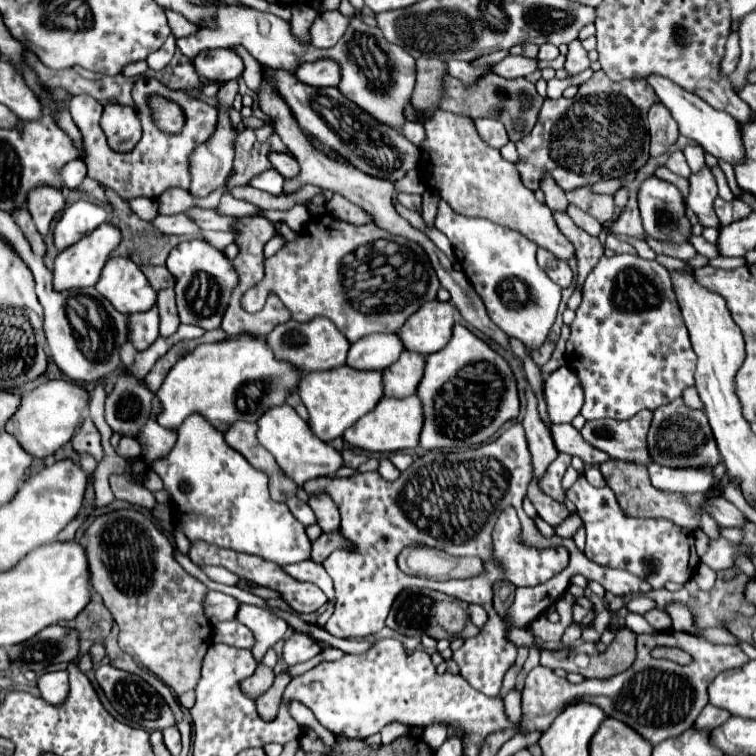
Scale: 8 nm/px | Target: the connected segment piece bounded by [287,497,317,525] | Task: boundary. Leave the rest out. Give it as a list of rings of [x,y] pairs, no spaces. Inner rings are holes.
[[[291,497],[291,499],[287,501],[287,507],[291,509],[291,513],[293,513],[293,515],[303,523],[303,525],[315,525],[315,523],[317,523],[315,513],[313,513],[311,507],[309,507],[307,503],[303,503],[301,499]]]

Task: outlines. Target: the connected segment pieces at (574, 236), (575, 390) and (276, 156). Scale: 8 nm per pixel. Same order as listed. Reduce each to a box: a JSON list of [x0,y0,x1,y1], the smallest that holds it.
[[553,213,603,287],[545,365,583,423],[269,151,299,179]]

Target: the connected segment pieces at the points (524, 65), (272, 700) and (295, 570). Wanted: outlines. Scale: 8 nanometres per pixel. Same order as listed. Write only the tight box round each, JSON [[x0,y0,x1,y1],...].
[[493,55,539,79],[255,671,291,715],[283,561,336,603]]

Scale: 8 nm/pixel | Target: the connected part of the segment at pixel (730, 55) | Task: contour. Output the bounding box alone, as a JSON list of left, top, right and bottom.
[723,31,739,73]

